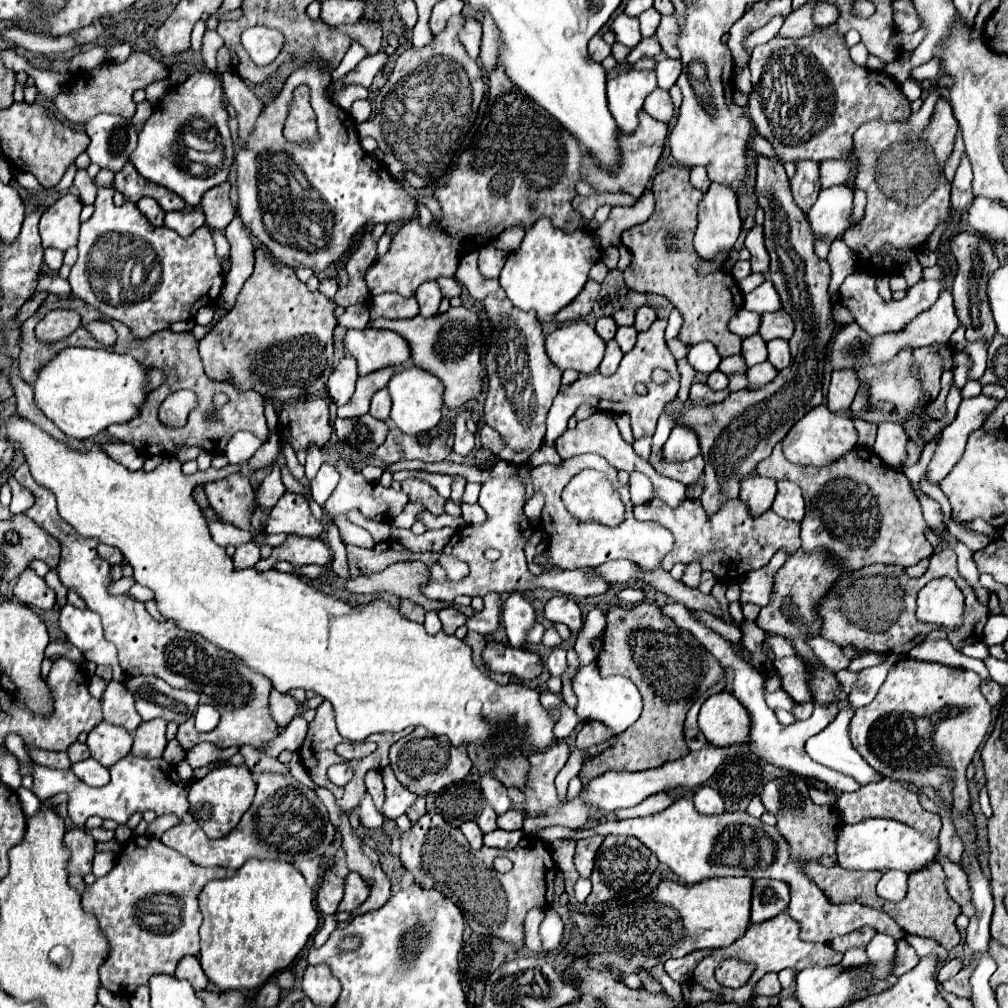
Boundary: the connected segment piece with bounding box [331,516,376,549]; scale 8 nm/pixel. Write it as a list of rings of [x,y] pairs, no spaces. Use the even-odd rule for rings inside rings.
[[[334,516],[331,519],[338,526],[340,537],[345,544],[364,549],[372,549],[376,545],[368,531],[350,523],[347,518]]]

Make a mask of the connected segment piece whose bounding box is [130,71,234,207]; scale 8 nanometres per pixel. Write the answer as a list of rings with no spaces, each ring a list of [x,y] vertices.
[[[202,71],[202,73],[194,73],[190,75],[184,83],[172,87],[164,99],[160,103],[154,105],[154,113],[150,115],[150,119],[144,123],[142,131],[138,134],[138,147],[136,151],[132,151],[130,155],[130,163],[136,167],[136,171],[152,181],[152,183],[158,183],[174,193],[178,193],[190,207],[196,207],[202,199],[202,195],[224,183],[228,179],[230,166],[223,165],[212,176],[207,177],[194,177],[190,175],[180,163],[178,163],[178,149],[180,149],[180,131],[184,129],[184,125],[190,121],[190,119],[204,119],[204,121],[210,121],[214,127],[216,127],[221,144],[224,148],[224,159],[233,161],[233,155],[226,153],[233,153],[233,141],[231,138],[230,129],[228,126],[228,112],[226,107],[222,105],[222,85],[218,81],[218,77],[214,73],[208,73],[208,71]]]

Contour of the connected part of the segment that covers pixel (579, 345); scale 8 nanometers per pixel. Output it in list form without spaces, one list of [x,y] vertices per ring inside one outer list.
[[[586,321],[558,327],[546,339],[546,353],[558,369],[594,373],[604,357],[606,343]]]

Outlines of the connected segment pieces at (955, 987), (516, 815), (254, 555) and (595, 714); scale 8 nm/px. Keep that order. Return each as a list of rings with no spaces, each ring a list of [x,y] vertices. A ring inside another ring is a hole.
[[[976,957],[972,959],[970,967],[962,969],[956,977],[952,977],[952,979],[944,981],[944,983],[942,983],[942,985],[944,985],[944,989],[946,989],[946,991],[950,991],[950,993],[956,993],[958,997],[968,997],[968,999],[970,999],[970,975],[972,975],[974,967],[976,967]]]
[[[510,809],[498,817],[498,827],[504,831],[514,831],[514,829],[522,829],[522,821],[524,821],[524,815],[516,809]]]
[[[246,543],[246,545],[240,545],[236,547],[236,553],[232,557],[234,565],[238,569],[246,569],[246,567],[254,567],[260,559],[260,549],[256,543]]]
[[[590,663],[586,667],[580,667],[578,673],[572,679],[574,683],[574,693],[578,697],[578,705],[574,707],[578,719],[582,723],[586,721],[600,721],[608,729],[622,733],[628,729],[642,713],[642,697],[636,689],[636,685],[622,675],[612,675],[612,677],[600,677],[596,663]]]

